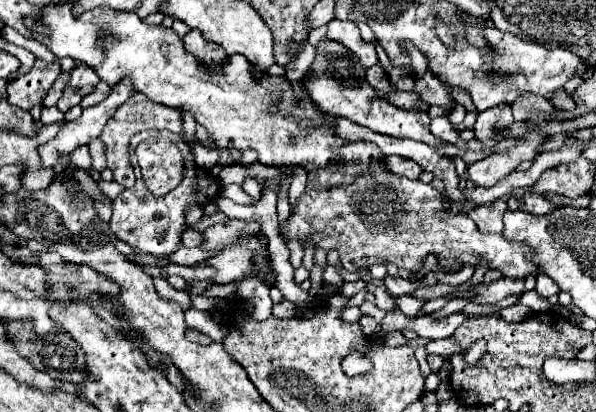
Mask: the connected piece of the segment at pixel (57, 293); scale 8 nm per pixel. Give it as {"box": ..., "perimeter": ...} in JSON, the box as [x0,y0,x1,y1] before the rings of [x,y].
{"box":[35,251,119,301],"perimeter":[[[47,251],[47,253],[35,253],[39,267],[43,267],[45,271],[45,279],[47,279],[47,299],[53,301],[61,301],[61,299],[87,299],[87,295],[91,293],[101,293],[101,295],[109,295],[109,293],[117,293],[119,287],[109,281],[109,279],[101,279],[93,269],[89,267],[81,267],[79,273],[75,271],[77,267],[69,267],[63,265],[61,257],[55,251]]]}

